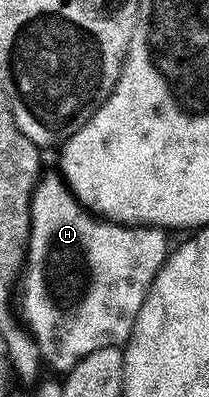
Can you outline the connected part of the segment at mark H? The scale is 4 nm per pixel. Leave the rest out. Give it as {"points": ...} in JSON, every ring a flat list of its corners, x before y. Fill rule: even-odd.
{"points":[[50,174,44,175,35,188,35,197,31,203,31,245,27,251,27,266,25,269,25,279,21,284,21,300,23,296,23,312,27,315,25,319,26,327,32,336,35,337,39,347,39,355,42,363,51,368,56,368,60,374,72,372,78,364,89,354,94,354,96,350,105,350,106,348,118,348,126,345,130,340,137,318,147,301,147,295,151,293,151,287,155,285,155,280,159,277,159,272,167,263,169,247,167,248,166,231,157,228,128,228,122,224,112,224,90,212,88,212,72,195,71,189,67,187,67,181,62,175]]}

